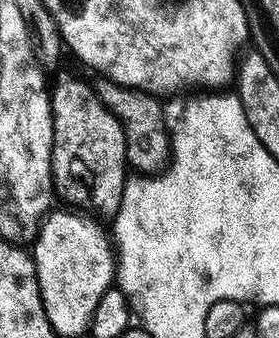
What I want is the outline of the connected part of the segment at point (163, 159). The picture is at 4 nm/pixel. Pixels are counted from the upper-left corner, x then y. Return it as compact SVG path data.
M103 78L96 90L108 110L122 122L126 130L126 162L139 176L151 177L166 171L172 159L172 138L166 130L162 103L146 91L125 87Z

